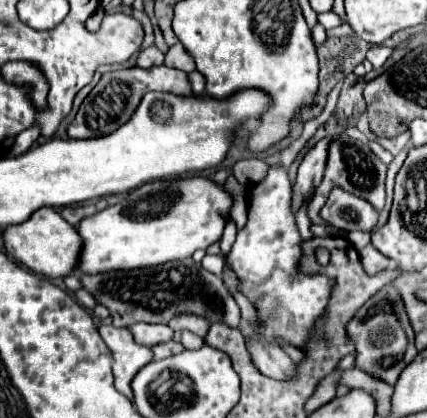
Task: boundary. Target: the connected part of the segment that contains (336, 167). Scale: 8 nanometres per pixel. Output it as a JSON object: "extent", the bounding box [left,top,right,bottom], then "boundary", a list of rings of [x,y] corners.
{"extent":[307,132,387,227],"boundary":[[[345,132],[337,134],[331,140],[331,150],[329,150],[329,156],[327,156],[327,166],[325,166],[325,176],[323,176],[319,188],[315,190],[315,196],[311,198],[311,202],[307,206],[307,216],[311,218],[313,224],[332,227],[321,218],[319,212],[321,212],[321,208],[323,208],[327,196],[329,196],[329,190],[333,186],[341,186],[343,190],[369,200],[377,210],[381,210],[383,204],[385,204],[385,172],[387,172],[387,166],[369,150],[367,144],[347,136]]]}

